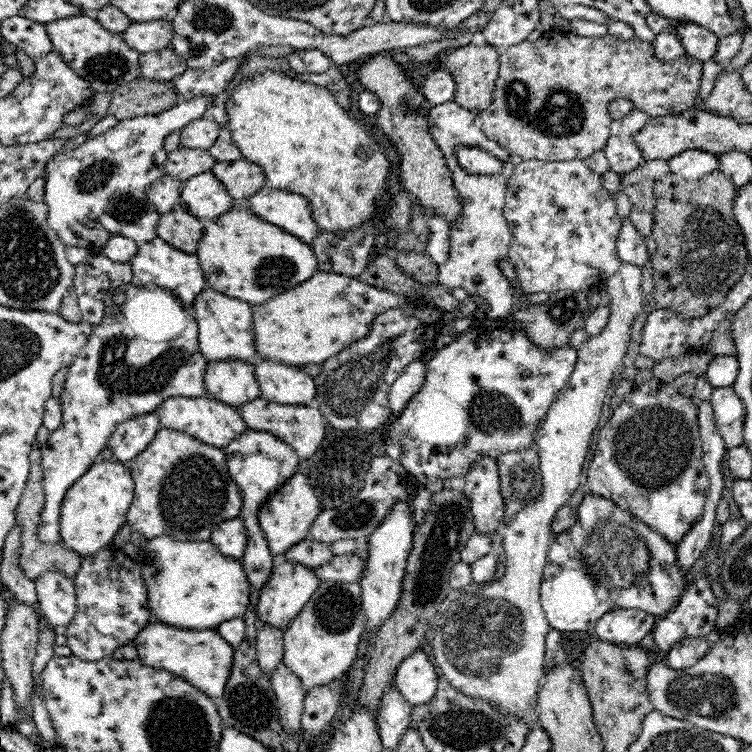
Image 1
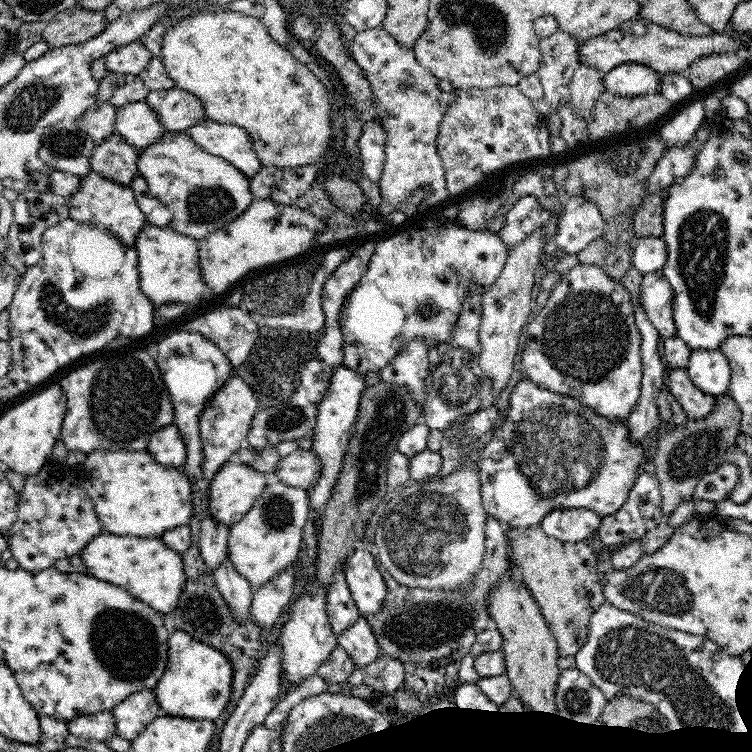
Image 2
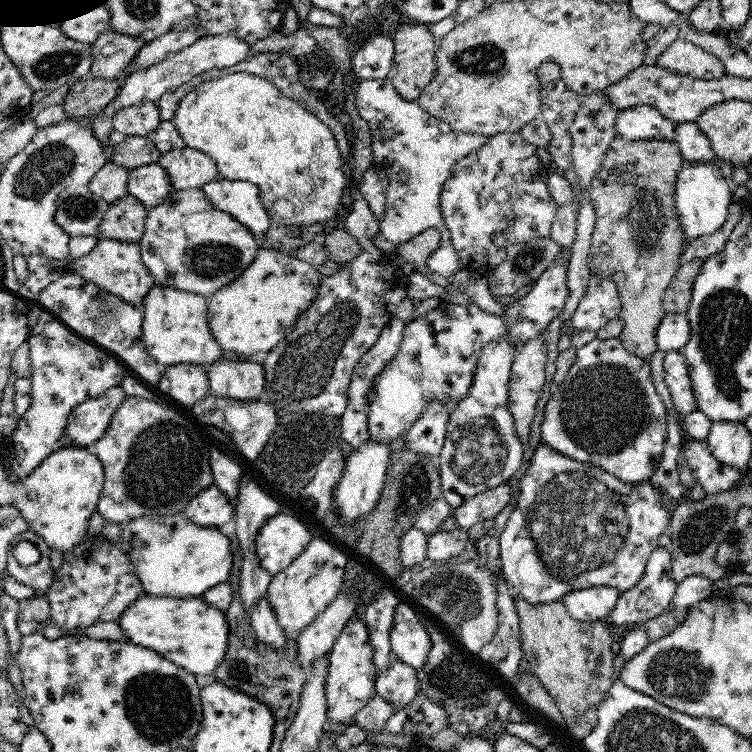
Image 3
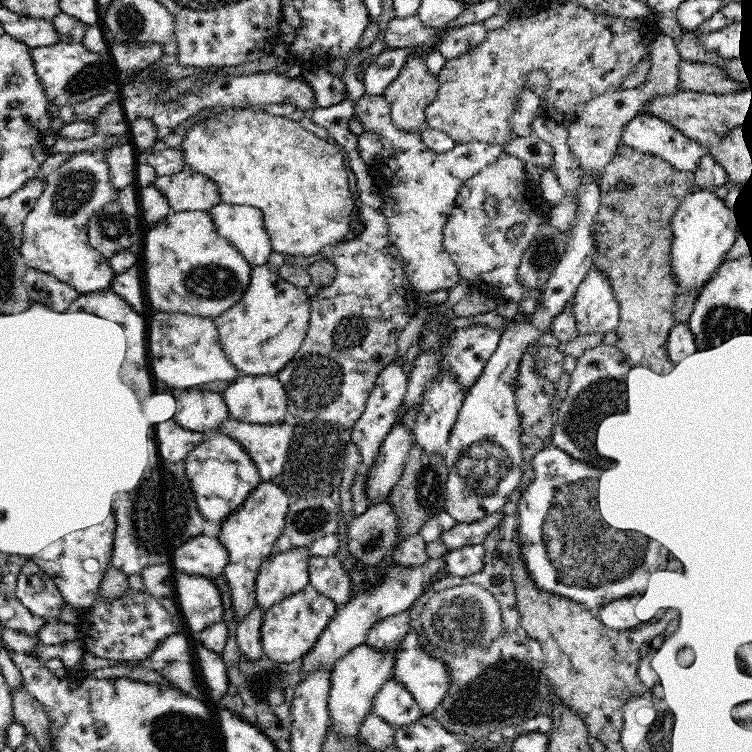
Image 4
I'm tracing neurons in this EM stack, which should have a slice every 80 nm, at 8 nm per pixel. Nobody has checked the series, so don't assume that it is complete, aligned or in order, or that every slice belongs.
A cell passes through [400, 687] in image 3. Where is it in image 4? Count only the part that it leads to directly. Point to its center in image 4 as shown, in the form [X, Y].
[394, 704]

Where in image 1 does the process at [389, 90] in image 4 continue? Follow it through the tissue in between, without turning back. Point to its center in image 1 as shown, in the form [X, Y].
[476, 69]

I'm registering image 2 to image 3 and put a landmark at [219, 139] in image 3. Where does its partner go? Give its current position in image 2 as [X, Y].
[212, 81]

